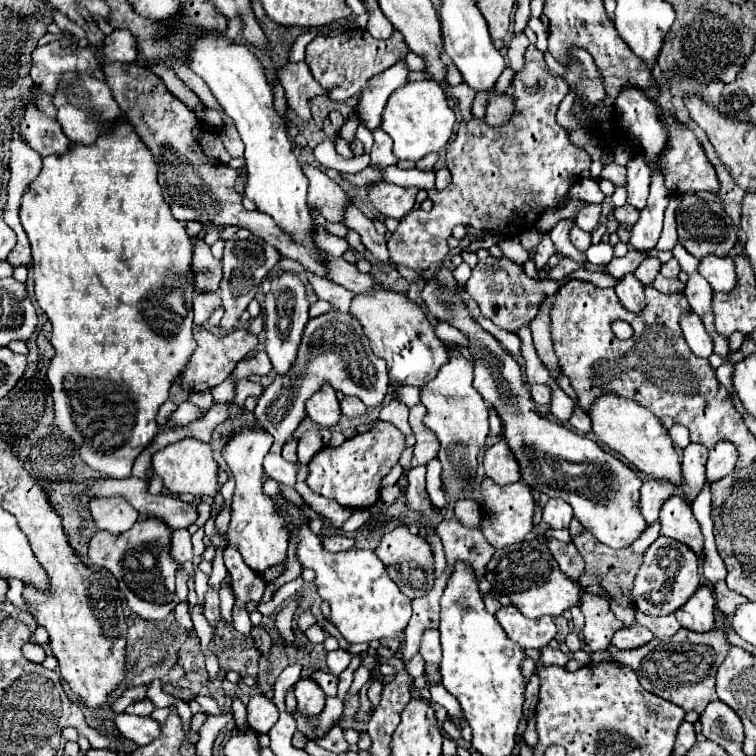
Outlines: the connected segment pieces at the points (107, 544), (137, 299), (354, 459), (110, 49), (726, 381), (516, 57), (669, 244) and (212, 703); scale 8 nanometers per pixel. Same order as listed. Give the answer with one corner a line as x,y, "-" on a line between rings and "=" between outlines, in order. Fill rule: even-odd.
158,518
138,520
124,534
106,534
104,530
94,534
90,540
88,556
92,564
108,568
120,582
120,590
126,594
128,608
142,616
144,620
166,620
166,616
178,606
178,596
174,590
174,574
178,564
170,558
170,528
-
124,558
126,558
126,582
124,582
=
122,118
114,130
102,130
94,144
70,144
70,150
62,156
46,156
42,160
42,172
34,182
30,182
28,190
22,196
20,220
30,238
32,246
32,268
36,282
36,300
38,306
48,314
52,322
52,346
56,348
56,356
48,368
48,380
52,384
52,398
56,410
56,424
64,436
76,442
80,448
82,460
92,468
110,478
130,478
132,464
136,456
154,440
158,434
156,412
160,404
168,400
168,390
178,378
178,372
190,360
194,352
192,338
192,298
194,290
194,274
190,270
192,258
192,240
186,234
186,228
170,214
166,200
162,198
162,188
158,186
158,164
146,144
134,134
134,126
=
376,422
372,432
356,434
354,438
348,438
338,448
324,448
318,454
314,454
314,458
308,462
310,474
306,478
306,484
310,486
312,492
316,492
316,494
320,494
324,498
332,498
344,508
352,508
352,510
354,508
372,508
380,498
382,478
390,472
390,468
394,464
398,464
402,450
404,450
404,434
396,426
392,426
390,422
=
114,30
110,36
102,42
102,52
108,58
108,62
134,62
138,56
136,38
130,30
=
722,364
716,368
716,377
718,382
726,388
726,390
730,390
732,394
734,394
734,386
732,386
732,368
734,368
734,364
=
516,34
512,38
512,42
508,44
508,60
510,60
510,68
516,72
524,66
524,52
528,48
528,38
524,34
=
672,196
668,208
666,208
666,218
664,218
664,230
662,230
662,236
658,240
658,246
656,250
672,250
678,242
678,236
676,236
676,222
674,222
674,210
676,210
676,204
682,196
=
197,696
195,701
198,702
200,706
210,715
217,716
221,714
221,709
214,699
207,696

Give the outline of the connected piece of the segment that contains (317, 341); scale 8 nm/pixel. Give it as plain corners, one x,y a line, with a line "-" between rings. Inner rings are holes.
326,312
318,318
310,318
306,330
302,332
302,342
298,348
298,358
294,360
294,370
290,370
286,378
276,376
254,408
254,416
258,418
260,426
274,438
272,448
264,458
264,471
270,478
282,480
282,484
290,488
294,488
296,484
296,470
299,469
300,463
286,462
280,456
280,450
286,438
290,438
290,434
294,434
298,424
306,418
306,400
314,392
318,392
322,384
330,384
334,390
340,390
346,396
358,396
368,408
380,406
388,394
390,380
386,362
374,356
360,322
350,314

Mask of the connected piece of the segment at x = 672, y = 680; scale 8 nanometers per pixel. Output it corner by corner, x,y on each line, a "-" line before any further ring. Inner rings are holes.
718,612
716,630
712,632
698,634
698,632
680,628
672,638
654,638
646,646
640,646
638,650
618,650
614,646
610,646
608,650
618,662
630,666
636,672
644,690
672,704
678,704
686,712
690,710
702,712
708,706
708,702
718,698
716,696
716,670
724,662
730,650
730,642
726,640
726,628
720,628
726,624
728,624
726,616

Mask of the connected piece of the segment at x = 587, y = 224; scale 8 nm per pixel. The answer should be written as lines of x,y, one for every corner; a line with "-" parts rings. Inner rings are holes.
586,204
586,208
582,208
582,212
578,212
576,216
576,226
586,232
592,232
600,220
600,214
602,214
600,204

